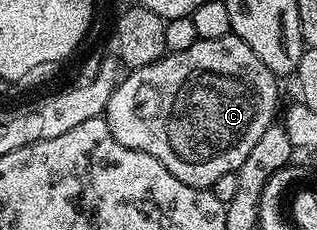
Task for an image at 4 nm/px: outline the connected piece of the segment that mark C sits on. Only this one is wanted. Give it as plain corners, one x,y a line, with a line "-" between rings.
232,34
223,38
197,40
195,46
187,46
187,50
168,53
162,60
151,62
151,66
132,69
128,75
118,83
117,88
111,94
111,102
107,102
103,117
111,134
115,136
115,142
119,142
131,150
143,150
143,154
151,154
151,158
159,158
159,162
163,162
163,166
167,166
167,170
171,170
171,174
175,174
175,178
179,178
179,182
192,188
212,189
213,184
219,182
219,178
223,178
223,174
237,172
239,166
243,166
243,161
247,159
247,154
251,154
255,142
259,142
263,130
267,130
275,123
276,116
273,115
277,112
278,77
274,76
271,70
267,70
267,66
263,66
263,62
259,62
259,58
255,58
255,50
251,50
251,46
247,46
247,42
243,42
238,36

